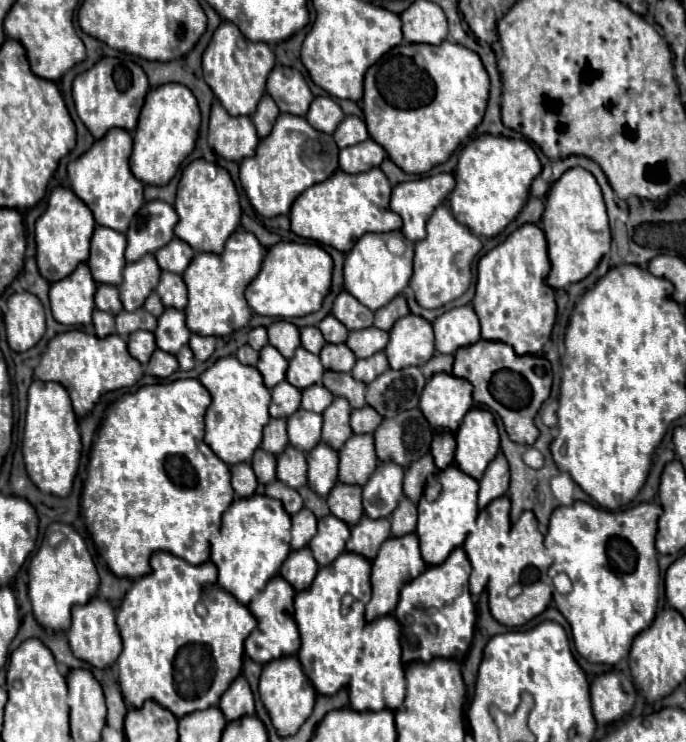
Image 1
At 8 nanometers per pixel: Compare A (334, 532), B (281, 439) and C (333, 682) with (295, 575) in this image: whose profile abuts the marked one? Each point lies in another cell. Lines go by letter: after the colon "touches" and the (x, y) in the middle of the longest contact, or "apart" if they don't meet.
A: touches (313, 555)
B: apart
C: touches (311, 580)

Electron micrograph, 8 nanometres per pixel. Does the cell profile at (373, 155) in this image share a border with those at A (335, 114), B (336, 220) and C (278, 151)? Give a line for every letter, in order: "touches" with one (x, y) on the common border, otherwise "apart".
A: apart
B: touches (357, 172)
C: touches (338, 158)

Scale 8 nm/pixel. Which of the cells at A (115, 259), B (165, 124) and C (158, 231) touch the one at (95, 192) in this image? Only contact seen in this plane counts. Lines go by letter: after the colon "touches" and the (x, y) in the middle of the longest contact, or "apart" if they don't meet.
A: touches (111, 228)
B: touches (129, 164)
C: touches (134, 215)

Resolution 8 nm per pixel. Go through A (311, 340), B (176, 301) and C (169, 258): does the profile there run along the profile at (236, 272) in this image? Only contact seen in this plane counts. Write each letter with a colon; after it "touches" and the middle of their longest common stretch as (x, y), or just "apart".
A: apart
B: touches (187, 290)
C: touches (188, 261)

